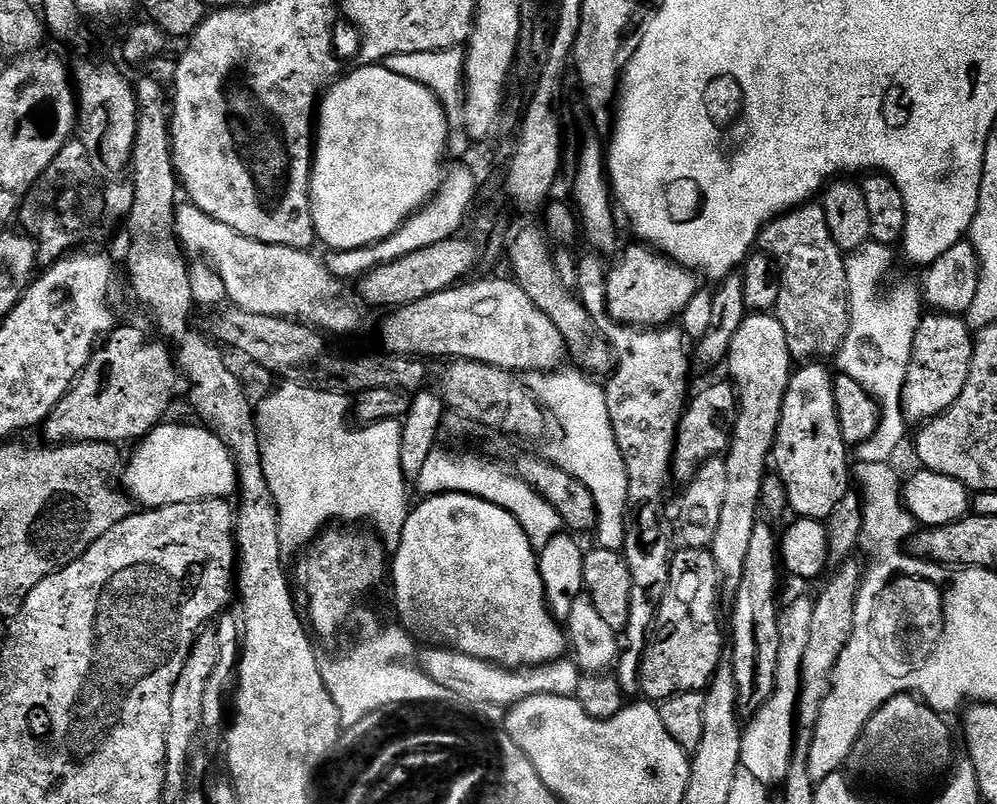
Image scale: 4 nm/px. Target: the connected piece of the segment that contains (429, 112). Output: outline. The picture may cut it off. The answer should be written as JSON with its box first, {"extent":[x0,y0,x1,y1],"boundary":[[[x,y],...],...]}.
{"extent":[312,64,448,252],"boundary":[[[370,64],[367,66],[359,66],[352,73],[347,76],[347,74],[341,75],[337,79],[336,83],[331,85],[325,91],[319,105],[318,105],[318,115],[314,121],[314,155],[312,157],[312,217],[314,218],[314,230],[316,231],[317,241],[322,245],[325,244],[325,249],[335,250],[338,252],[349,252],[350,250],[358,250],[359,248],[367,248],[370,244],[380,244],[386,238],[390,238],[395,232],[404,225],[408,217],[414,212],[419,212],[437,192],[440,191],[440,182],[442,179],[442,167],[440,168],[440,163],[446,160],[446,149],[448,147],[448,119],[444,113],[444,107],[438,102],[438,98],[434,95],[429,88],[422,86],[418,82],[414,82],[410,78],[402,78],[402,74],[394,74],[388,68],[381,66],[380,64]]]}

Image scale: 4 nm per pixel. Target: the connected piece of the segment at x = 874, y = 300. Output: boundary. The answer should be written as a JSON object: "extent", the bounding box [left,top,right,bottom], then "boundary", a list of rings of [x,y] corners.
{"extent":[836,241,924,463],"boundary":[[[868,241],[858,250],[845,257],[844,269],[846,270],[848,301],[851,304],[851,328],[847,332],[843,346],[836,355],[839,373],[854,379],[863,389],[876,400],[880,407],[880,420],[878,430],[873,438],[857,445],[856,456],[858,462],[889,463],[896,450],[904,440],[908,430],[907,420],[901,408],[902,386],[905,385],[906,372],[909,369],[910,354],[913,353],[913,336],[917,332],[921,318],[924,315],[922,292],[919,285],[912,282],[902,282],[890,292],[882,294],[884,278],[889,274],[894,264],[895,249],[889,245]]]}

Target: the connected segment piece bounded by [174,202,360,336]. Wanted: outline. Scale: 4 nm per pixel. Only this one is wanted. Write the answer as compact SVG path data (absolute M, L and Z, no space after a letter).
M190 202L181 203L177 207L174 233L185 253L193 252L196 258L203 258L215 268L226 286L228 300L235 307L246 310L250 314L266 314L299 320L302 324L311 324L313 328L324 334L337 332L338 335L344 336L347 332L359 330L359 310L350 301L340 297L341 285L336 277L330 274L330 270L319 255L311 256L313 254L311 251L302 248L274 246L266 242L258 242L254 238L246 238L238 234L238 230L230 230L230 226L210 218Z

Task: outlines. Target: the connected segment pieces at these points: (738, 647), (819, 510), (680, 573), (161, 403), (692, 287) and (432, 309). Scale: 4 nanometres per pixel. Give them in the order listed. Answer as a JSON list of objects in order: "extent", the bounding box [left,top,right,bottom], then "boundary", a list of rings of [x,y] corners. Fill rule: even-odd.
[{"extent":[730,522,781,722],"boundary":[[[757,522],[746,563],[742,569],[742,582],[734,593],[732,632],[730,628],[730,663],[736,683],[736,713],[747,722],[766,704],[774,692],[778,665],[778,605],[776,587],[780,584],[781,565],[778,563],[778,536],[772,533],[768,522]]]},{"extent":[771,362,850,522],"boundary":[[[808,362],[803,366],[797,367],[792,374],[792,381],[788,383],[786,390],[786,398],[782,402],[782,418],[778,422],[778,434],[776,435],[776,446],[772,450],[771,459],[774,461],[775,475],[779,476],[782,486],[786,486],[786,498],[788,499],[788,506],[797,517],[806,520],[818,520],[821,522],[827,521],[830,510],[834,510],[834,506],[838,506],[838,502],[842,502],[844,496],[849,495],[850,488],[848,488],[848,480],[850,484],[850,464],[848,468],[848,452],[850,452],[849,445],[845,444],[842,438],[842,426],[838,422],[838,410],[834,402],[834,372],[831,368],[827,368],[827,363],[824,362]]]},{"extent":[640,548,726,702],"boundary":[[[685,548],[679,549],[680,553],[673,555],[670,560],[668,570],[668,587],[667,591],[681,592],[684,596],[671,596],[671,594],[663,597],[662,603],[656,610],[656,623],[648,637],[648,642],[644,646],[644,654],[640,658],[640,687],[642,692],[645,692],[647,699],[652,702],[661,700],[669,700],[671,696],[676,696],[680,692],[704,692],[708,685],[712,682],[712,677],[716,675],[717,669],[720,668],[722,661],[726,656],[726,632],[720,629],[720,596],[722,597],[722,581],[720,579],[720,571],[714,562],[711,551],[706,548]]]},{"extent":[42,326,182,446],"boundary":[[[117,326],[88,359],[72,389],[54,406],[42,425],[43,439],[49,444],[81,444],[102,442],[124,446],[127,440],[139,442],[165,419],[172,399],[180,392],[182,373],[174,359],[174,352],[163,339],[151,340],[140,328]]]},{"extent":[607,242,701,328],"boundary":[[[632,242],[626,248],[615,257],[616,265],[607,269],[608,313],[618,323],[629,324],[632,328],[663,328],[679,321],[693,298],[701,295],[697,273],[691,268],[683,268],[643,242]]]},{"extent":[380,279,568,374],"boundary":[[[515,279],[508,280],[478,280],[473,282],[464,282],[455,288],[447,288],[438,294],[430,294],[430,298],[422,298],[422,302],[414,302],[407,304],[401,308],[389,311],[388,316],[384,320],[384,325],[380,328],[380,340],[384,343],[383,351],[394,356],[411,356],[413,358],[429,358],[428,356],[448,356],[444,358],[455,358],[458,360],[473,360],[479,364],[489,364],[495,368],[501,368],[513,374],[543,374],[545,372],[555,372],[565,363],[568,356],[568,347],[564,345],[562,334],[558,334],[558,326],[554,326],[554,322],[550,322],[550,318],[546,318],[546,314],[542,310],[538,310],[538,306],[534,306],[534,302],[530,302],[530,298],[526,295],[526,290],[522,290],[516,285]]]}]

